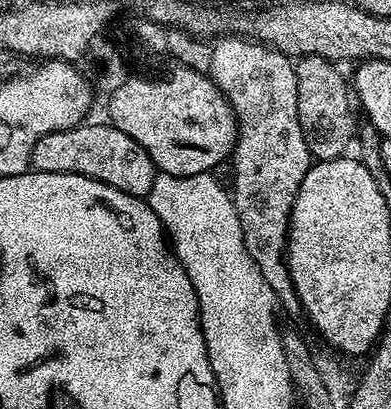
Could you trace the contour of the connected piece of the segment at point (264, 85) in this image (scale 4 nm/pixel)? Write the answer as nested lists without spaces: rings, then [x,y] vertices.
[[[225,35],[213,45],[211,67],[208,76],[219,87],[219,91],[229,101],[237,120],[237,142],[233,145],[231,166],[233,165],[233,185],[231,196],[233,206],[239,215],[239,227],[243,229],[243,243],[255,259],[255,267],[263,271],[263,279],[267,279],[267,287],[277,296],[278,306],[289,313],[302,312],[301,300],[291,279],[287,260],[287,242],[289,240],[289,216],[295,203],[295,195],[299,195],[299,187],[307,175],[311,164],[309,145],[305,141],[305,132],[299,123],[299,107],[297,106],[297,70],[294,62],[284,53],[251,41],[240,35]]]

